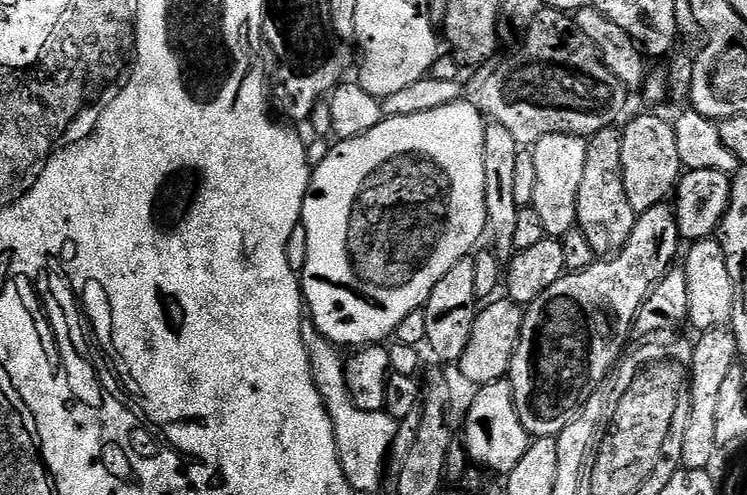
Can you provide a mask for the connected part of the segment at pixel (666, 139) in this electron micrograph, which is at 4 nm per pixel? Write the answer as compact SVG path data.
M636 116L628 125L623 125L620 137L622 182L626 186L626 198L630 198L632 209L639 214L665 203L675 193L682 175L678 141L674 138L672 124L660 116Z

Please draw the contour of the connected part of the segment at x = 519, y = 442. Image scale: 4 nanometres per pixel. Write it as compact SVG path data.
M507 379L490 382L475 389L476 397L464 416L464 437L462 443L468 452L468 459L473 465L481 464L492 472L507 474L518 466L522 454L526 454L530 437L526 426L518 418L518 410L514 406L512 386Z

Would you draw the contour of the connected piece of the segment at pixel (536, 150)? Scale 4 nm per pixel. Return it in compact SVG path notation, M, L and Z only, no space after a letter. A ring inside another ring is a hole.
M546 134L531 149L538 175L530 206L538 210L538 218L542 218L545 237L559 238L577 227L578 186L582 186L582 170L586 170L587 149L587 139L574 134Z

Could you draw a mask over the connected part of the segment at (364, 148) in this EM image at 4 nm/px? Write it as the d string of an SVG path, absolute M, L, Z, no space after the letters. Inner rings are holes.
M461 98L455 100L453 104L438 106L438 110L426 110L426 114L410 114L410 118L387 117L378 126L374 126L374 130L358 138L350 138L344 143L333 143L333 152L326 153L321 158L320 165L317 168L315 165L311 169L302 217L308 247L302 273L302 295L306 301L307 315L331 344L344 350L355 350L387 341L395 333L398 322L406 318L406 314L423 309L434 286L442 282L446 270L450 270L450 266L454 266L459 260L465 259L477 247L475 244L483 236L485 239L488 219L486 218L486 170L482 166L482 142L486 120L479 107L475 103L467 104L466 100Z

